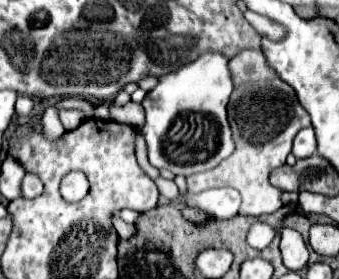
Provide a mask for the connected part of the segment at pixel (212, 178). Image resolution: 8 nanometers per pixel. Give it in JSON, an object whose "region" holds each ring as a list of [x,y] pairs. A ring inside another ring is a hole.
{"region":[[[241,50],[237,56],[231,58],[229,68],[233,74],[235,88],[233,88],[227,112],[229,112],[229,124],[231,124],[233,140],[237,148],[217,168],[211,168],[201,174],[191,174],[187,178],[187,188],[191,194],[197,194],[209,188],[231,186],[243,194],[241,214],[247,214],[247,216],[271,214],[283,206],[281,202],[283,190],[275,188],[269,182],[269,174],[271,170],[285,164],[285,158],[291,152],[295,134],[301,128],[309,126],[311,122],[307,112],[301,108],[293,88],[281,82],[269,70],[261,50]]]}

